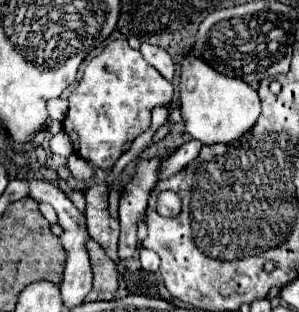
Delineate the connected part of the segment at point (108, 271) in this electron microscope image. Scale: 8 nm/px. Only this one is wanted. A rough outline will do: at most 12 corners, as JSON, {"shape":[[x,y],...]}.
{"shape":[[88,242],[94,290],[118,288],[116,264]]}

